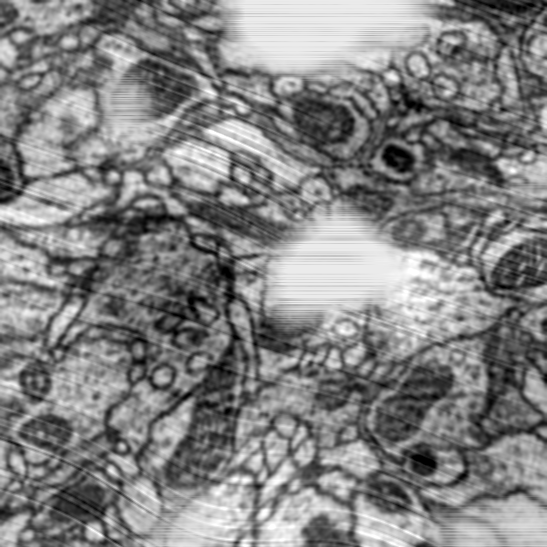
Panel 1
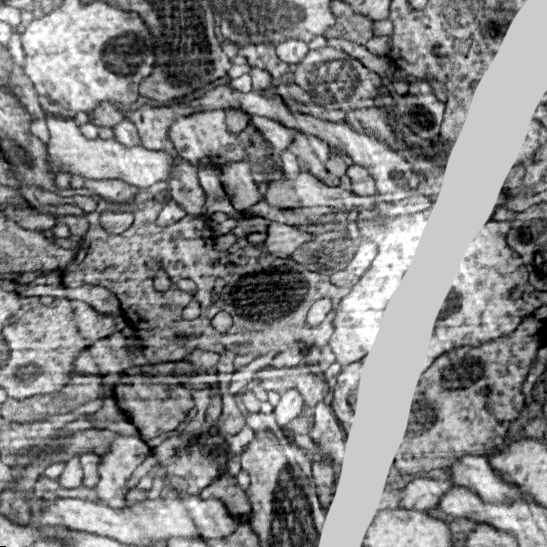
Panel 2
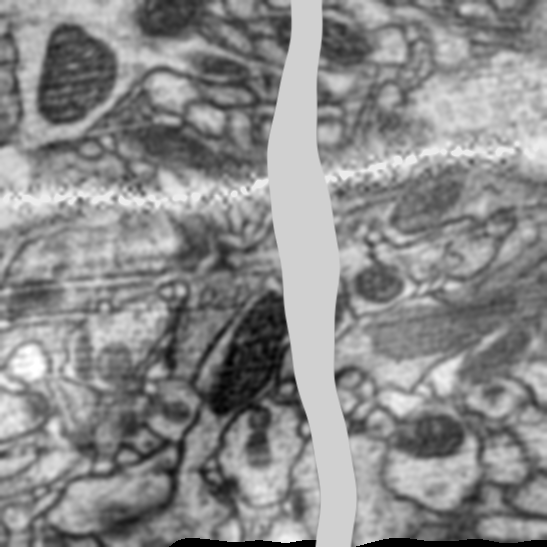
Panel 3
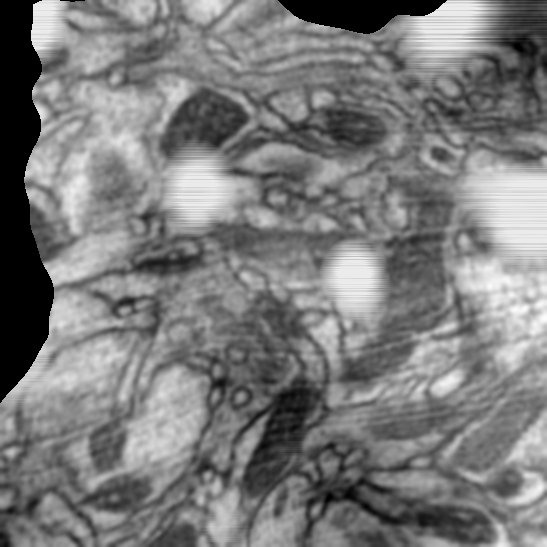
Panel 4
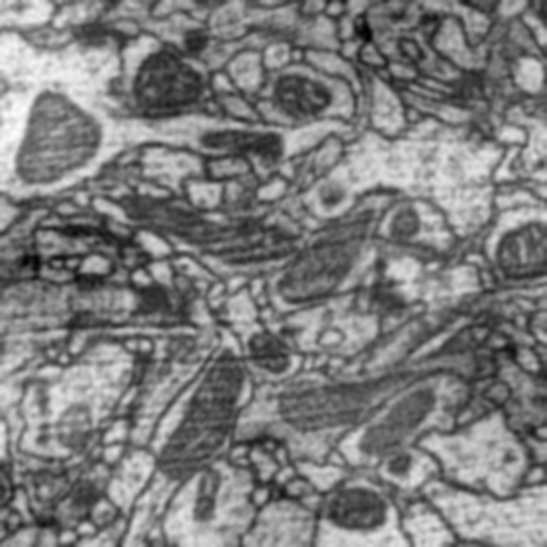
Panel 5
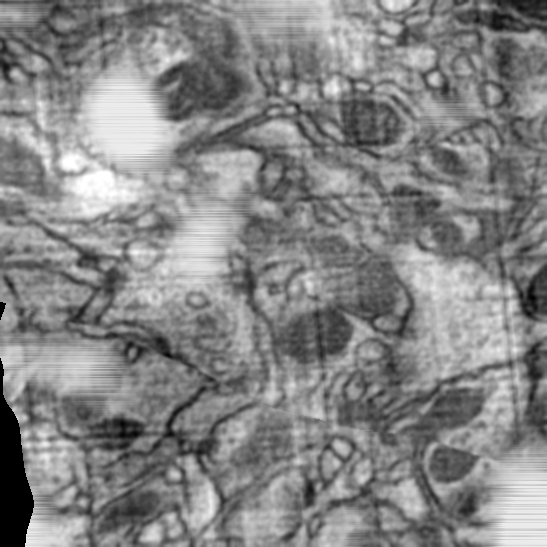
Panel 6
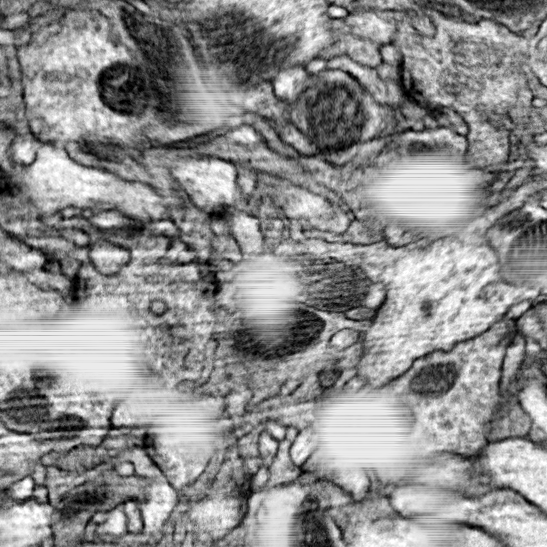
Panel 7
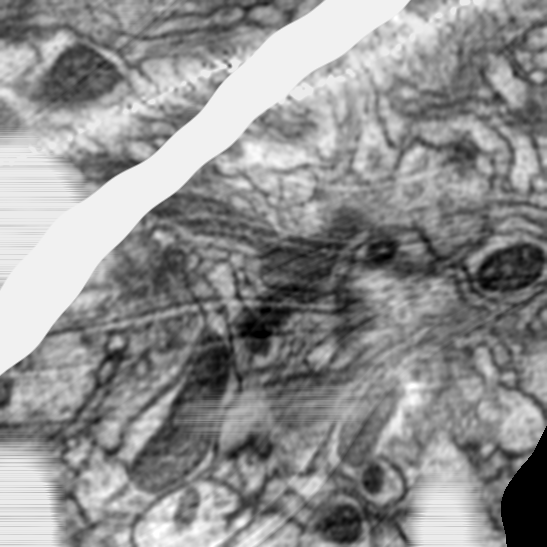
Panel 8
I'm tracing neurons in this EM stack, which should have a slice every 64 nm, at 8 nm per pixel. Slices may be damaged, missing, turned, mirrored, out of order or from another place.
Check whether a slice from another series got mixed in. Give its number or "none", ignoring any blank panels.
none

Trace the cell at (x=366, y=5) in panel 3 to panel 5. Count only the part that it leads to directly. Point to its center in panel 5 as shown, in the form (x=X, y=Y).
(x=331, y=62)

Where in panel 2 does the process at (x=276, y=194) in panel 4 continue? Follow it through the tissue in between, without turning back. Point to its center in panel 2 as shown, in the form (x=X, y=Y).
(x=236, y=121)

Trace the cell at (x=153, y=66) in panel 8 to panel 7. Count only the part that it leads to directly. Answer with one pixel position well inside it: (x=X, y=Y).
(x=262, y=100)

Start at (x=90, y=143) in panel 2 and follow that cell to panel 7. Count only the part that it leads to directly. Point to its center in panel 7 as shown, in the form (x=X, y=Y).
(x=55, y=178)

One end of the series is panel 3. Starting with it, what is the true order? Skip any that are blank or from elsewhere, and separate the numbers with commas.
3, 5, 8, 4, 1, 6, 7, 2

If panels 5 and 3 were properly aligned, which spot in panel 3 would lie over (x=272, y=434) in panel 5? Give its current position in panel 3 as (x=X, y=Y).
(x=361, y=366)

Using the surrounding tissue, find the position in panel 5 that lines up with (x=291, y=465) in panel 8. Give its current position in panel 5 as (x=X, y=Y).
(x=307, y=455)

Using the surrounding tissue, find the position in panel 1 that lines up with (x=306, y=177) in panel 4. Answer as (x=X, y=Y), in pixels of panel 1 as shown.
(x=267, y=167)

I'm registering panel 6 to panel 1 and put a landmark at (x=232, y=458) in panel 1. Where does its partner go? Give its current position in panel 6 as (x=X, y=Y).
(x=290, y=459)

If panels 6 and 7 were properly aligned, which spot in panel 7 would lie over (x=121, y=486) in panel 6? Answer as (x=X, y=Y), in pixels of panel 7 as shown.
(x=75, y=476)

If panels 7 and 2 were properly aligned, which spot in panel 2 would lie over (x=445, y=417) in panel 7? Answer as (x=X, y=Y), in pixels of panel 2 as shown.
(x=465, y=414)

